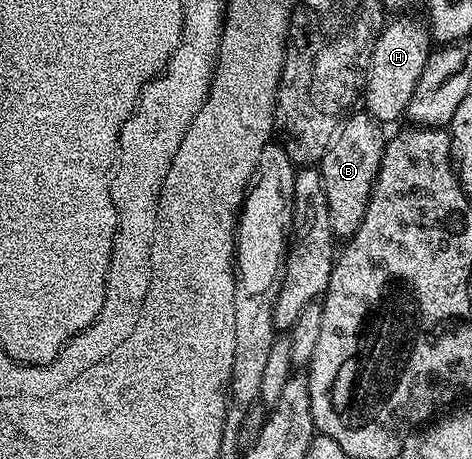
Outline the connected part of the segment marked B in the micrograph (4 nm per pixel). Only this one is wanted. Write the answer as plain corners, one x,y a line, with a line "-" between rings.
354,111
342,124
327,154
323,154
323,158
319,161
321,181
327,194
331,230
337,238
341,236
348,238
359,230
367,214
369,196
373,192
373,181
377,179
377,171
381,169
381,159
385,157
386,129
380,120
376,120
368,112
357,111

